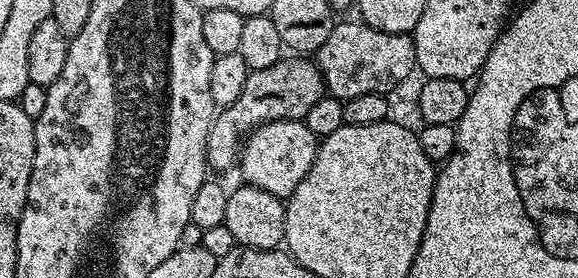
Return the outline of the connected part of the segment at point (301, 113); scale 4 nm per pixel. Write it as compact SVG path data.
M293 55L288 59L282 59L274 63L271 67L254 69L249 74L247 83L243 83L243 91L231 107L220 110L214 116L213 126L207 135L207 166L213 169L229 169L238 164L239 150L246 137L260 125L266 125L272 121L304 121L307 111L319 103L319 99L326 96L325 80L321 77L316 64L312 60L302 59L300 56Z

